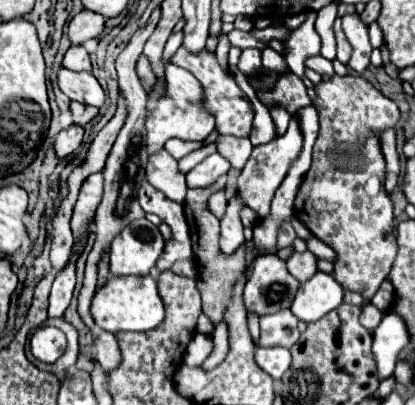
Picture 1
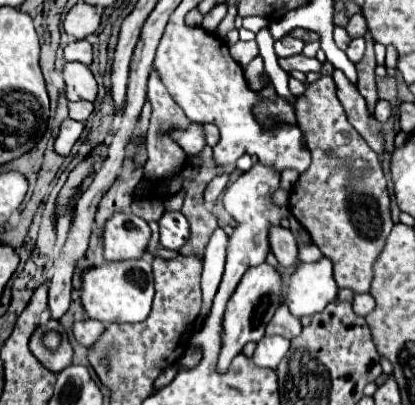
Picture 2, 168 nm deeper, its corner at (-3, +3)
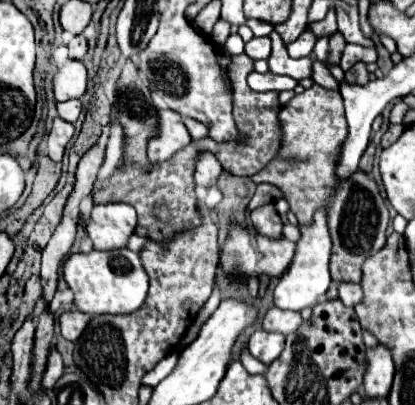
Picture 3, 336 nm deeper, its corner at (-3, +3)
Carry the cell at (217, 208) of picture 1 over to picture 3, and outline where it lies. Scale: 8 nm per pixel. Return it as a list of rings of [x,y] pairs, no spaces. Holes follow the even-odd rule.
[[[206,152],[198,158],[198,164],[196,164],[196,184],[202,188],[210,188],[218,182],[222,172],[224,170],[222,170],[220,162],[212,154]]]

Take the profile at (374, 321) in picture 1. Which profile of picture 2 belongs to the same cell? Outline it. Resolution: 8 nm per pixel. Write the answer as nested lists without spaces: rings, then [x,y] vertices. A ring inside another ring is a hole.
[[[354,294],[354,298],[352,298],[352,308],[358,316],[366,316],[368,312],[374,310],[374,306],[376,304],[374,304],[370,294]]]

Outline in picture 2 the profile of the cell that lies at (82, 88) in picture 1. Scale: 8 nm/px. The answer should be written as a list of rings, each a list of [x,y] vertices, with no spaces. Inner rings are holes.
[[[68,62],[64,66],[64,82],[66,82],[66,98],[68,100],[96,100],[98,86],[86,64]]]

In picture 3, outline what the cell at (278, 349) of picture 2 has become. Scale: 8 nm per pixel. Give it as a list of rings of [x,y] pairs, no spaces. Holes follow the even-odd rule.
[[[256,330],[250,336],[248,350],[254,358],[258,358],[260,362],[264,362],[268,366],[284,350],[284,336],[282,334],[270,334],[270,332],[264,332],[264,330]]]

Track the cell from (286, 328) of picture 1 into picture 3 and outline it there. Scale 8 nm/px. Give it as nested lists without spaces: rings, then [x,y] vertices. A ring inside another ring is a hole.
[[[270,308],[264,316],[264,322],[262,322],[262,328],[266,332],[278,332],[278,334],[292,334],[300,328],[302,324],[302,318],[300,318],[300,312],[292,312],[292,310],[280,310],[280,308]]]

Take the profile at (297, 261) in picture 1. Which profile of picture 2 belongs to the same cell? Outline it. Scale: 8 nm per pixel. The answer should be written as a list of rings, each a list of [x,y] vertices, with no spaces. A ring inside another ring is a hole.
[[[282,226],[270,228],[270,252],[276,256],[280,266],[294,266],[298,264],[298,242],[296,236]]]

